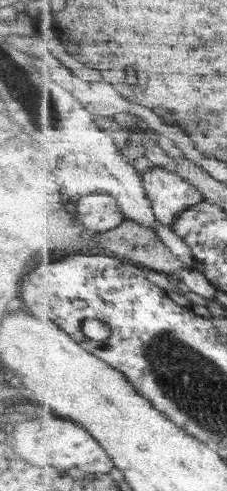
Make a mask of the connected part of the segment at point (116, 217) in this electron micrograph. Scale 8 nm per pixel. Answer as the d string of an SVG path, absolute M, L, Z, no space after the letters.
M106 193L82 196L71 205L77 210L76 217L94 233L116 229L126 220L118 200Z

